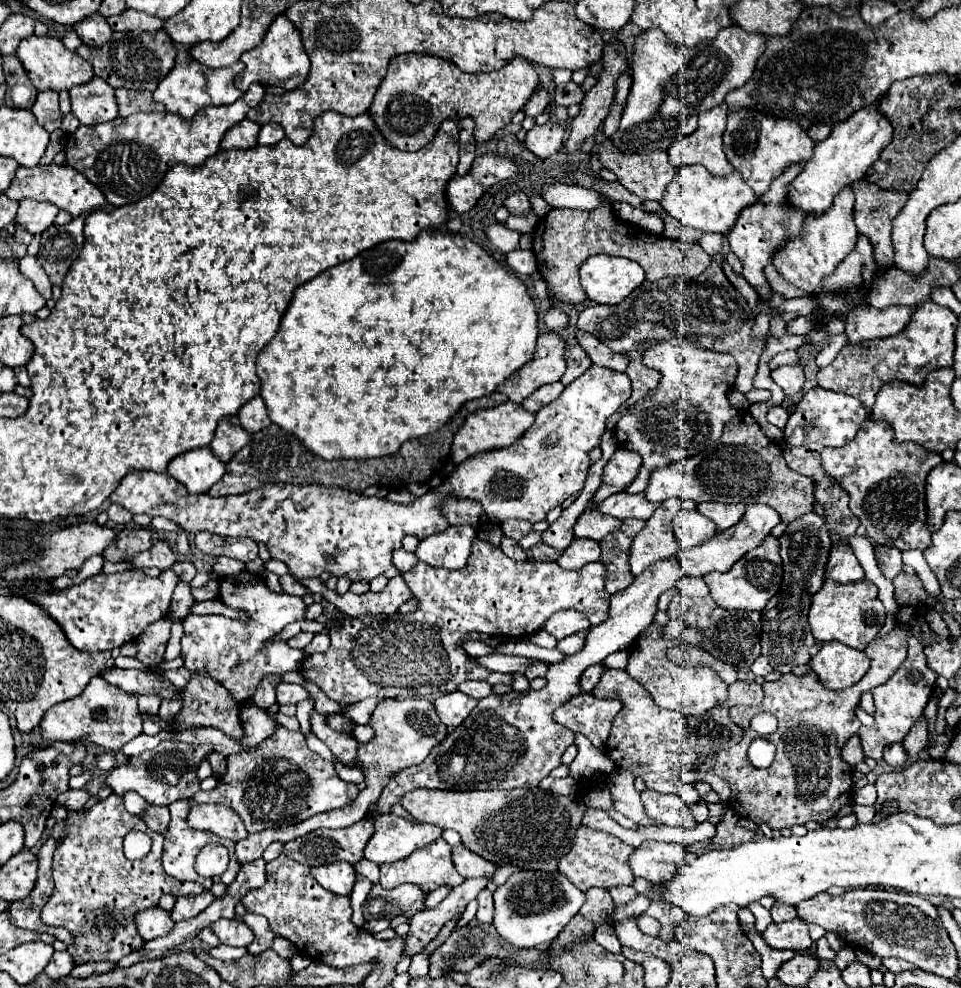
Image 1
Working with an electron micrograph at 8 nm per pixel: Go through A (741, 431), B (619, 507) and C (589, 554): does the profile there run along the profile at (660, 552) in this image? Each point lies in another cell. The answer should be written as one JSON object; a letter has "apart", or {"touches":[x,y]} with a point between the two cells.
{"A":{"touches":[670,498]},"B":{"touches":[653,511]},"C":"apart"}

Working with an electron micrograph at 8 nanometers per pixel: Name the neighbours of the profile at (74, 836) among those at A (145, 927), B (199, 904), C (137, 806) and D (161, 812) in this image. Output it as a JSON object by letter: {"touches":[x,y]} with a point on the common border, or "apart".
{"A":{"touches":[135,925]},"B":{"touches":[190,894]},"C":{"touches":[128,810]},"D":{"touches":[150,828]}}

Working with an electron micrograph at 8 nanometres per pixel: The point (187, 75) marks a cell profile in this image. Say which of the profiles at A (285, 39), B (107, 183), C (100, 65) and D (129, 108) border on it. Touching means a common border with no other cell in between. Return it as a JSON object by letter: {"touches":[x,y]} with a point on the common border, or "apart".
{"A":{"touches":[236,86]},"B":{"touches":[203,108]},"C":{"touches":[162,78]},"D":{"touches":[158,102]}}

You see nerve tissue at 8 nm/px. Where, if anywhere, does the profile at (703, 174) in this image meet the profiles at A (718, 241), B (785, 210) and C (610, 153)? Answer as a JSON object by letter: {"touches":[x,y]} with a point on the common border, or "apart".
{"A":{"touches":[713,232]},"B":{"touches":[740,212]},"C":{"touches":[667,185]}}

